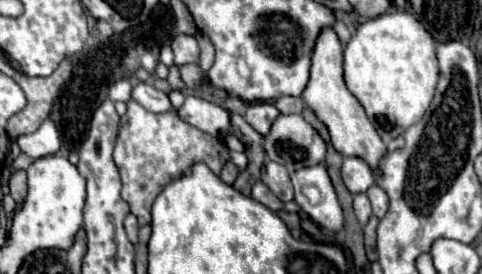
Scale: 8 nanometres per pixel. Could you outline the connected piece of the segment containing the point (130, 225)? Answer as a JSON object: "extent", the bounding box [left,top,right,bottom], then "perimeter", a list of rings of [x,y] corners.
{"extent":[125,214,139,244],"perimeter":[[[129,214],[129,216],[125,218],[125,230],[127,230],[129,240],[131,240],[133,244],[137,244],[139,226],[137,226],[137,218],[135,218],[133,214]]]}

